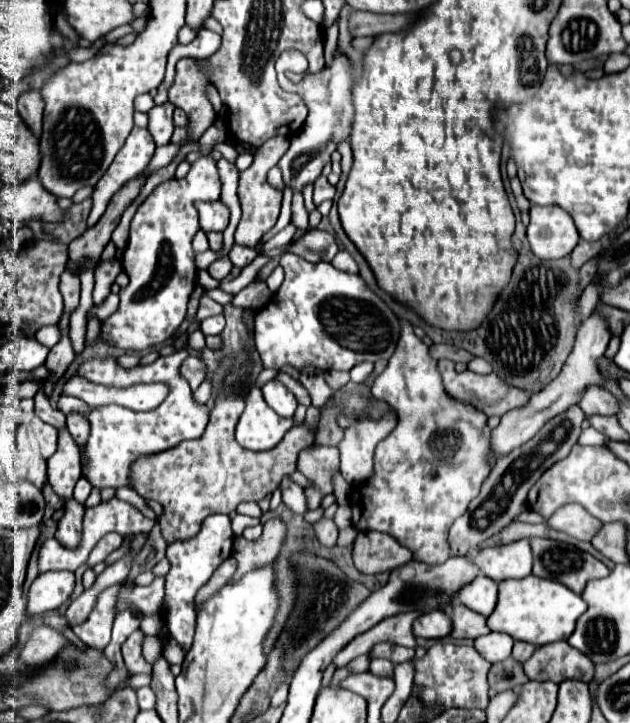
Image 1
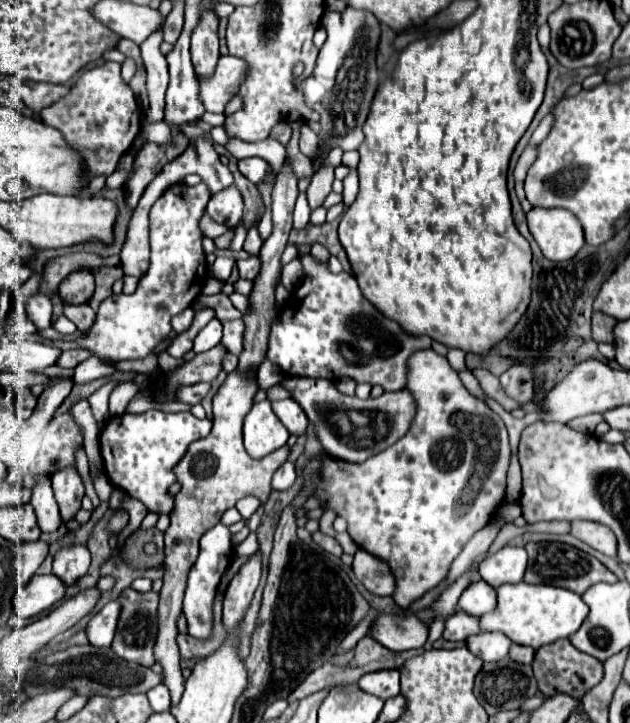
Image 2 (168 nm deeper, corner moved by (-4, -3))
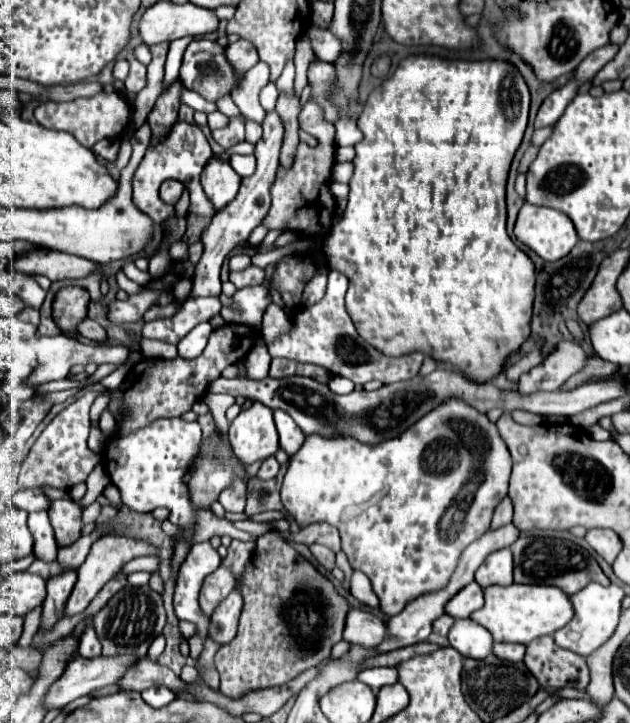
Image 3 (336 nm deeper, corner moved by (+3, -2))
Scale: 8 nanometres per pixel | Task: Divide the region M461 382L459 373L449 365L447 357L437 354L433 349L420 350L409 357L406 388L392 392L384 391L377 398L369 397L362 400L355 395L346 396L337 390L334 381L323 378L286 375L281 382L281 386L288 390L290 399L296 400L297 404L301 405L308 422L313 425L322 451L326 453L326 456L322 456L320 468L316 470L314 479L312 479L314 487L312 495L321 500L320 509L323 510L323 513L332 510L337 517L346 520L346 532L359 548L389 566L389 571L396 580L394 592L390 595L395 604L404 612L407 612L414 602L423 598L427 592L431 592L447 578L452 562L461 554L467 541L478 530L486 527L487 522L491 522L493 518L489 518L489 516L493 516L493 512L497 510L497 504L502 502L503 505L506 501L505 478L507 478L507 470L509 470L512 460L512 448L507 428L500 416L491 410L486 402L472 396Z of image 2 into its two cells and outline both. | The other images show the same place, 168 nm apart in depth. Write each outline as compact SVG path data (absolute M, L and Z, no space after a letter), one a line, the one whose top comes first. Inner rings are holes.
M433 349L415 352L409 357L407 362L406 388L413 393L417 409L413 423L411 423L409 431L405 433L405 436L402 436L401 439L397 440L389 448L374 454L374 456L361 463L349 463L348 460L333 459L329 455L322 456L320 468L316 470L314 479L312 479L314 487L312 495L321 500L320 509L323 510L323 513L327 512L327 510L332 510L337 517L344 518L347 523L346 532L349 533L351 540L359 548L362 548L365 552L389 566L389 571L391 571L393 579L396 580L394 592L390 595L395 604L404 612L407 612L414 602L423 598L427 592L431 592L447 578L452 562L461 554L467 541L478 530L486 527L487 522L491 522L493 518L489 518L489 516L493 516L493 512L497 510L497 504L502 502L503 505L506 501L505 478L507 478L507 470L509 470L512 460L512 448L507 428L500 416L491 410L486 402L472 396L461 382L459 373L449 365L447 357L437 354Z
M286 375L281 386L288 390L290 399L296 400L313 425L315 436L322 451L333 459L348 460L349 463L365 462L374 454L389 448L405 436L416 416L416 401L408 388L386 392L377 398L361 399L339 392L336 383L323 378Z

